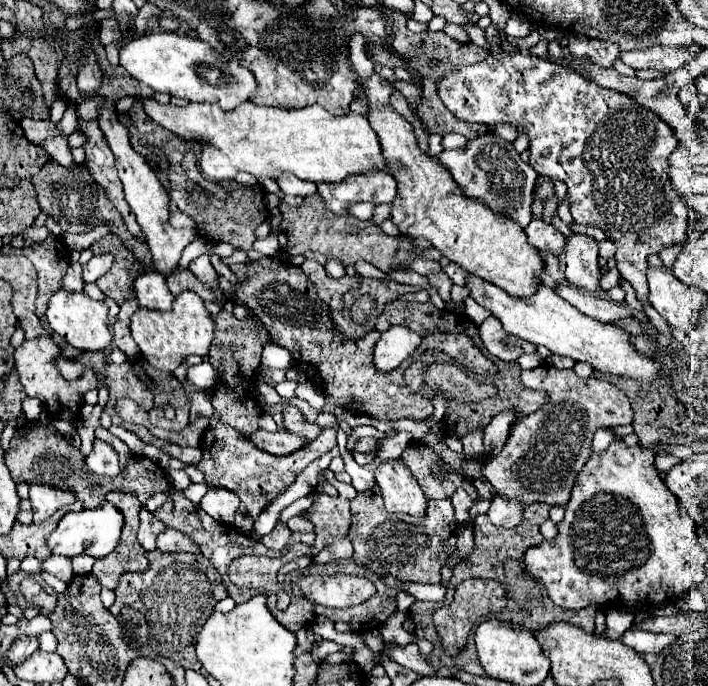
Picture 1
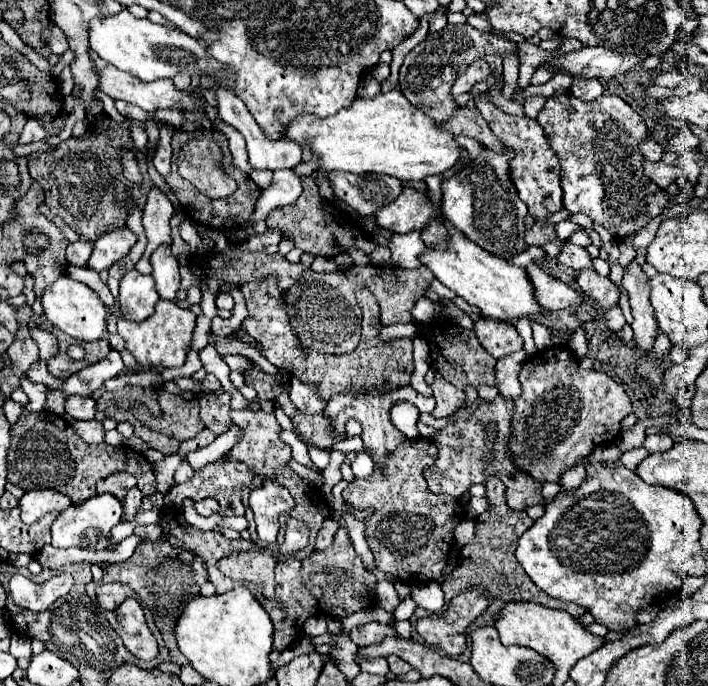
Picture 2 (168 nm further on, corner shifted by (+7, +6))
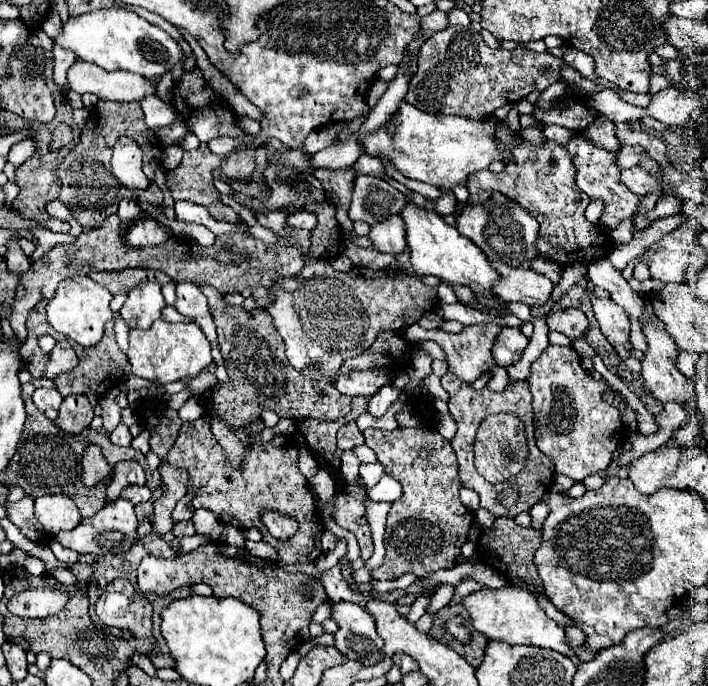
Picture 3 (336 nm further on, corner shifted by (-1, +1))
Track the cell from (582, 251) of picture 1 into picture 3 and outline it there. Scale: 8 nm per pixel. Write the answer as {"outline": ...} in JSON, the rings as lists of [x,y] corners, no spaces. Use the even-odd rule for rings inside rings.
{"outline":[[[591,295],[591,303],[603,335],[607,337],[615,353],[621,359],[625,359],[625,355],[633,351],[629,343],[629,317],[625,317],[625,311],[619,305],[615,305],[615,301],[611,299],[599,299]]]}

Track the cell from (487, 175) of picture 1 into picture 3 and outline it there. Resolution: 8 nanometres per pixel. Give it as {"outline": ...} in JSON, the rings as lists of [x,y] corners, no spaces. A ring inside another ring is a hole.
{"outline":[[[493,193],[487,203],[467,205],[463,203],[457,215],[457,229],[471,239],[491,261],[501,261],[505,265],[527,265],[535,257],[535,239],[537,239],[537,221],[533,215],[525,213],[521,205],[503,197],[501,193]]]}

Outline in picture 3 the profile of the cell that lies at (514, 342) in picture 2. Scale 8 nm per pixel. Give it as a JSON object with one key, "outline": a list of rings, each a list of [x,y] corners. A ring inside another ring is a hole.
{"outline":[[[505,327],[493,341],[493,357],[495,357],[497,365],[509,367],[509,365],[517,363],[523,355],[527,343],[529,343],[529,339],[521,333],[519,327]]]}

